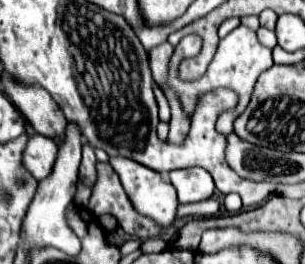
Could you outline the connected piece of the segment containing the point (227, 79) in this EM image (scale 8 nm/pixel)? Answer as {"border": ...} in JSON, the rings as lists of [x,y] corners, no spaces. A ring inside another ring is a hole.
{"border":[[[237,26],[237,28],[231,30],[225,38],[219,40],[217,52],[215,52],[215,56],[213,56],[213,60],[211,60],[211,64],[209,64],[209,68],[207,68],[207,72],[205,72],[203,78],[193,80],[193,82],[183,82],[183,80],[179,80],[179,76],[177,76],[179,62],[181,62],[183,58],[197,56],[199,52],[201,52],[201,38],[197,38],[197,36],[185,36],[185,38],[175,46],[173,56],[169,58],[167,86],[177,94],[179,104],[181,104],[183,112],[185,112],[189,118],[193,116],[193,110],[195,110],[195,104],[197,104],[199,96],[203,96],[203,94],[207,94],[207,92],[211,92],[211,90],[215,90],[215,88],[231,88],[233,92],[237,92],[239,102],[237,102],[235,110],[229,110],[229,112],[221,114],[221,118],[219,118],[219,128],[217,128],[217,132],[227,136],[227,134],[233,132],[233,122],[235,122],[235,118],[247,108],[247,104],[249,104],[249,100],[251,100],[253,86],[255,86],[259,74],[265,72],[265,70],[269,70],[269,68],[273,66],[271,50],[265,48],[263,44],[259,44],[259,40],[257,40],[257,36],[255,36],[253,30],[249,30],[247,26]]]}

